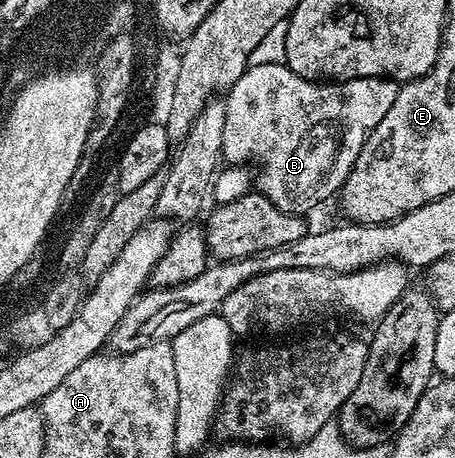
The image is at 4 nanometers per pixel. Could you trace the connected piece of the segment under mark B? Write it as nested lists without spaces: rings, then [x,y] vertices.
[[[284,64],[250,65],[239,77],[238,82],[227,90],[227,96],[229,96],[229,98],[226,97],[224,99],[225,123],[223,124],[223,148],[221,149],[221,157],[229,164],[250,164],[249,162],[257,162],[255,186],[260,194],[267,200],[271,200],[271,204],[275,204],[275,208],[279,208],[285,214],[295,214],[298,216],[308,215],[308,210],[315,209],[320,202],[327,201],[332,194],[334,197],[334,195],[340,191],[342,184],[347,180],[347,176],[355,164],[355,160],[359,160],[359,152],[363,152],[363,144],[367,140],[367,136],[371,136],[371,132],[379,124],[379,120],[383,120],[383,116],[387,116],[387,112],[391,109],[391,104],[395,104],[395,96],[397,95],[398,89],[398,83],[394,82],[392,78],[314,80],[299,76],[290,66]]]

